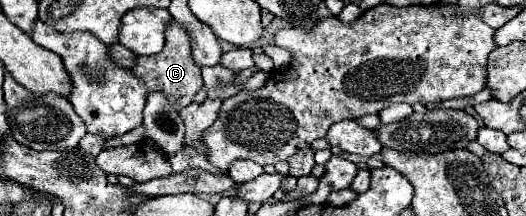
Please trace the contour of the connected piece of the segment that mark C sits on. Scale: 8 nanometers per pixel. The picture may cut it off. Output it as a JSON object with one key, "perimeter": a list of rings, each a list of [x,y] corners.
{"perimeter":[[[175,19],[167,25],[165,49],[153,57],[139,57],[131,71],[145,81],[149,91],[163,91],[169,99],[173,99],[173,103],[177,103],[179,109],[189,105],[195,93],[203,87],[201,67],[191,59],[191,39],[187,39],[187,31],[183,31]]]}

